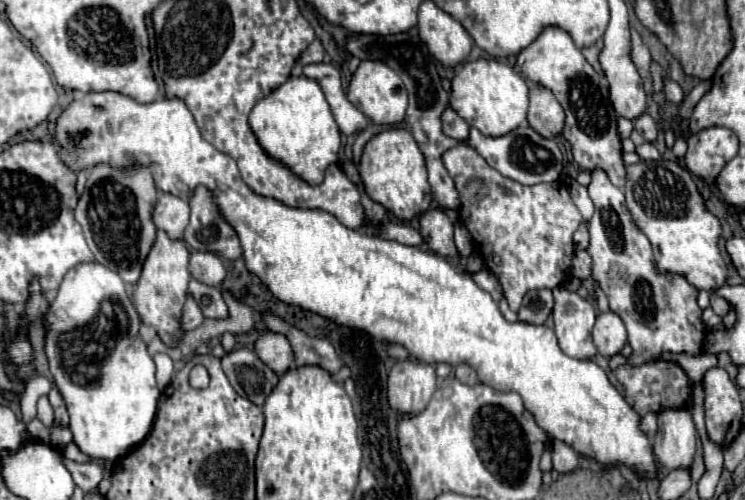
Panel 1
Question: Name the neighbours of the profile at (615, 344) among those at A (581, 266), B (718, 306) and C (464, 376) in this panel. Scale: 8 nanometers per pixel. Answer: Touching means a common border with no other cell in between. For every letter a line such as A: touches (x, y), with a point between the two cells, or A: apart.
A: apart
B: apart
C: apart

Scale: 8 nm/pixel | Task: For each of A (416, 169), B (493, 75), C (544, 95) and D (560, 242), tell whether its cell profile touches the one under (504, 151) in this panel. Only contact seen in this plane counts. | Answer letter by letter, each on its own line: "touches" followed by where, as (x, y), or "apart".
A: apart
B: touches (498, 135)
C: touches (537, 131)
D: touches (502, 173)

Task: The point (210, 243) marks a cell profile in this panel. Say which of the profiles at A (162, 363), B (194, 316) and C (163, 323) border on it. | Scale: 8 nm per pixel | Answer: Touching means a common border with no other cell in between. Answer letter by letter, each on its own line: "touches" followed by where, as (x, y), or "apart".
A: apart
B: apart
C: touches (186, 244)

